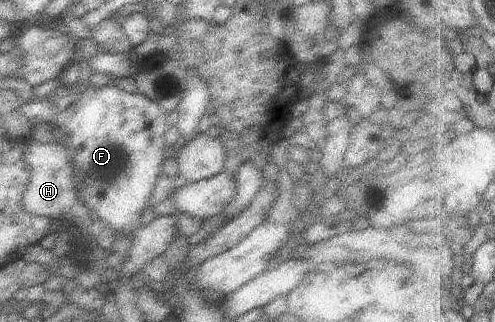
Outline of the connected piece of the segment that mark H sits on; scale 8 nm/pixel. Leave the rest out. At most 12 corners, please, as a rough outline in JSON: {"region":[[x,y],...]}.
{"region":[[24,139],[24,213],[55,224],[78,194],[65,146]]}

